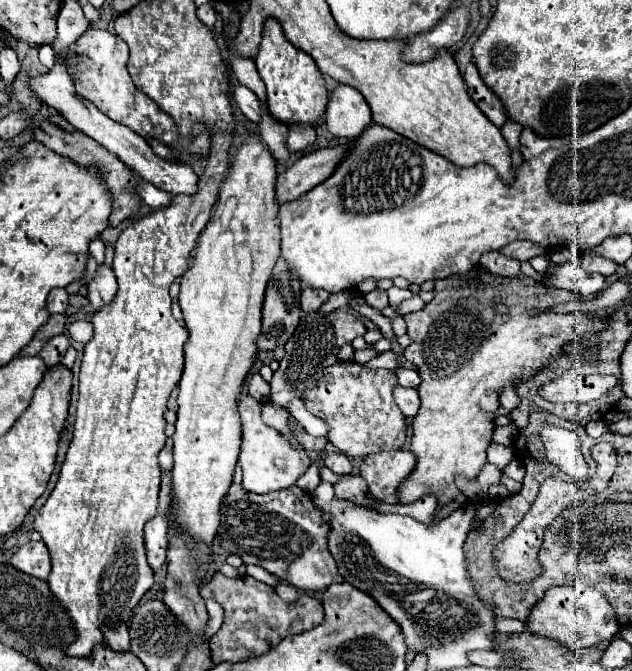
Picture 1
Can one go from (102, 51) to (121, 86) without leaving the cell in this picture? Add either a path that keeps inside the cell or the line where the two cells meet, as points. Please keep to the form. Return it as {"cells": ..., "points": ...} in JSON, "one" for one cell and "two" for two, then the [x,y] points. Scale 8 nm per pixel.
{"cells":"one","points":[[111,69]]}

